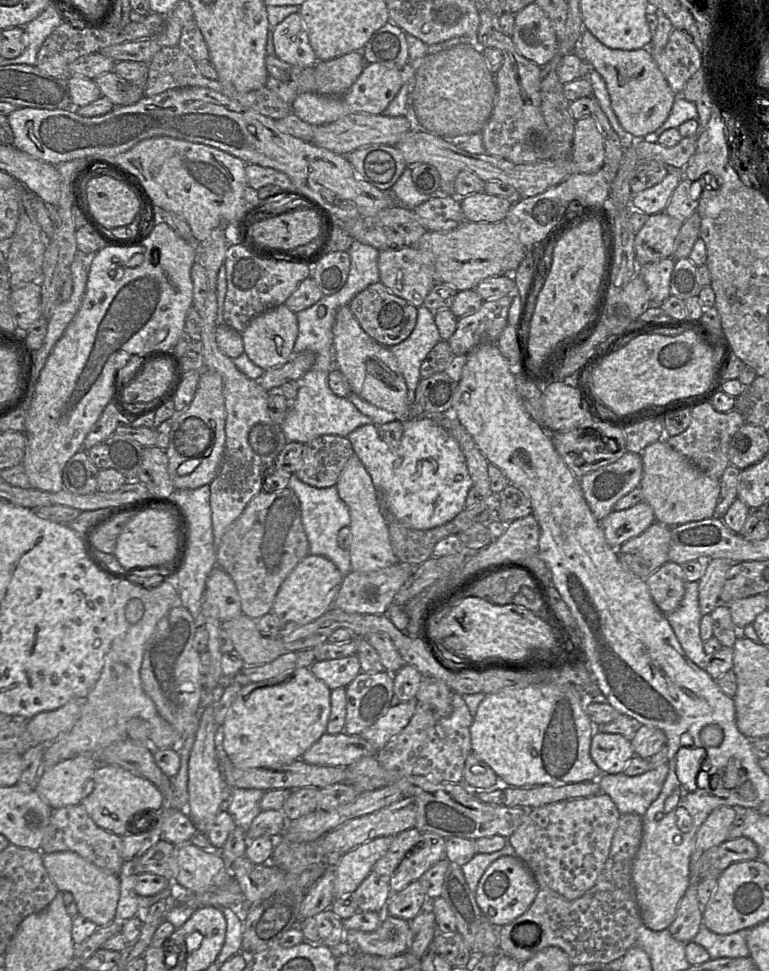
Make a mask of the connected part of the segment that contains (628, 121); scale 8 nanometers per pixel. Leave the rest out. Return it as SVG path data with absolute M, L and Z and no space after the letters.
M586 29L582 33L579 47L580 57L604 79L611 107L626 132L634 138L644 138L664 123L669 116L676 95L648 49L609 48Z

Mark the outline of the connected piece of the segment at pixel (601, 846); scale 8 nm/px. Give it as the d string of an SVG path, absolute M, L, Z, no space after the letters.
M603 792L528 809L522 824L508 838L520 858L534 875L539 888L549 888L568 900L575 900L591 889L608 858L620 813L611 797Z

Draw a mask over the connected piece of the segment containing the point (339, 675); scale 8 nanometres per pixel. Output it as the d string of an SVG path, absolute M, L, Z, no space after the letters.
M356 655L315 661L309 669L331 691L338 688L346 688L361 672L360 662Z

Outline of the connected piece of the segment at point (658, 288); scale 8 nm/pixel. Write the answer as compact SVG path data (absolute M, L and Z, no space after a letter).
M665 258L659 262L652 262L638 266L638 276L647 284L651 299L656 305L661 305L670 293L670 278L675 265L673 258Z

